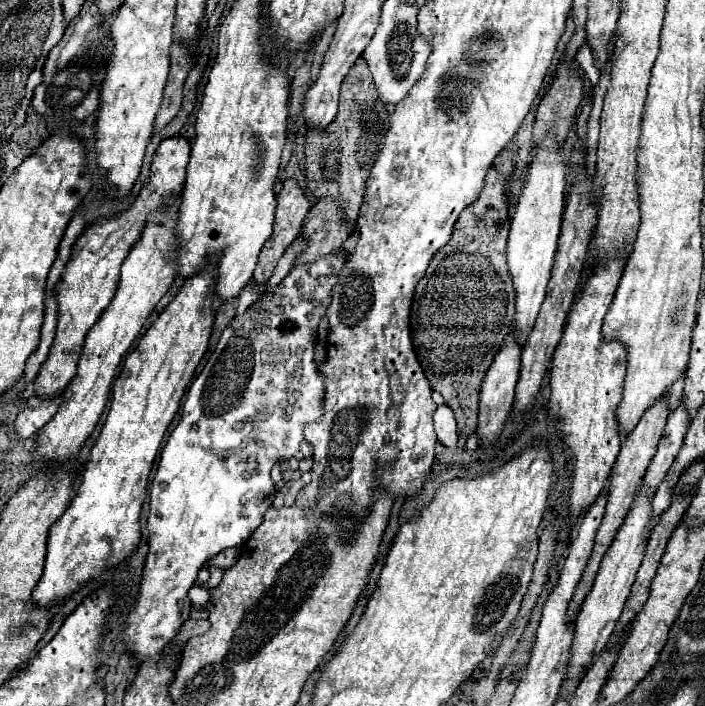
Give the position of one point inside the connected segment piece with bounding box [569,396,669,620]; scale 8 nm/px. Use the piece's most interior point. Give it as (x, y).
(639, 447)

